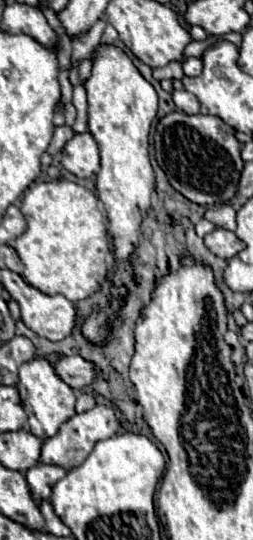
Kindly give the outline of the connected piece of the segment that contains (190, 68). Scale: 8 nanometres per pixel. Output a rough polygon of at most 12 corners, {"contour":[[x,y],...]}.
{"contour":[[190,57],[182,63],[184,75],[202,73],[202,59]]}

